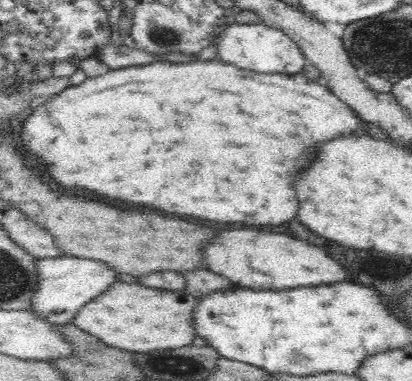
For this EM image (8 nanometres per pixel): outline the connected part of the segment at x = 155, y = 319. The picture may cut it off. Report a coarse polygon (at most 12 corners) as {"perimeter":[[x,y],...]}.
{"perimeter":[[118,281],[72,323],[138,353],[192,345],[200,298]]}

